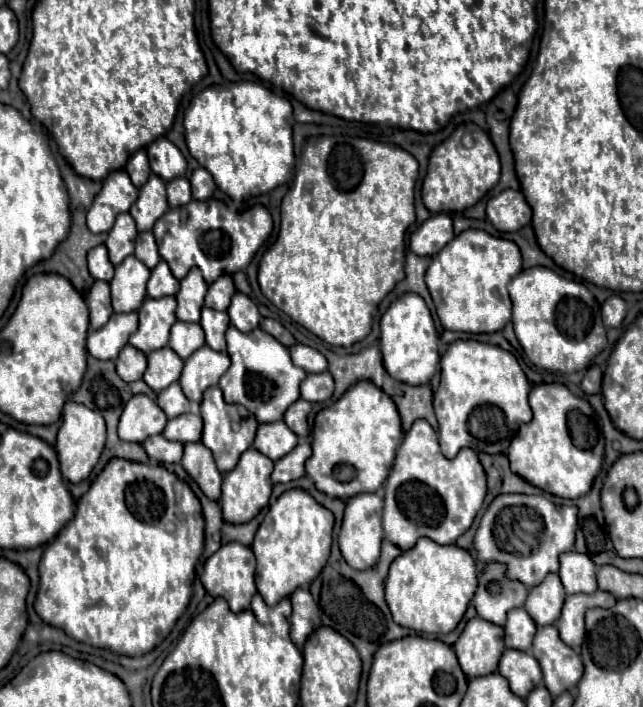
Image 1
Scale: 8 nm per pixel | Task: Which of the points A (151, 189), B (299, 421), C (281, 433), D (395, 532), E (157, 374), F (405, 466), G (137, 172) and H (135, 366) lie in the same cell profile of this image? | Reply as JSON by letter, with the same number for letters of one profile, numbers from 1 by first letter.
{"A":1,"B":2,"C":3,"D":4,"E":5,"F":4,"G":6,"H":7}

